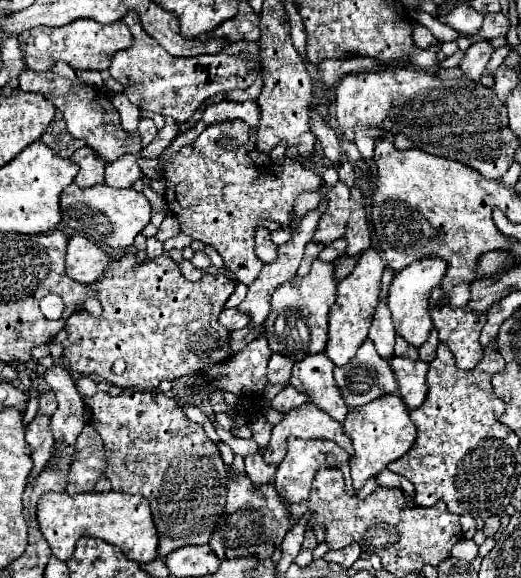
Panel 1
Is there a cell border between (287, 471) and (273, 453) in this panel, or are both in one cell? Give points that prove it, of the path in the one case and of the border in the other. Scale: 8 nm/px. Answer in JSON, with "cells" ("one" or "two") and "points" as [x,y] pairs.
{"cells":"two","points":[[278,466],[286,456],[287,442],[291,436],[335,441],[342,449],[348,452],[351,458]]}

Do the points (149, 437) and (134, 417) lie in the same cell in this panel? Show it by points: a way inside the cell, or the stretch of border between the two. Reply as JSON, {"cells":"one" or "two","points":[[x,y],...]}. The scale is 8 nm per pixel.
{"cells":"one","points":[[137,428]]}

